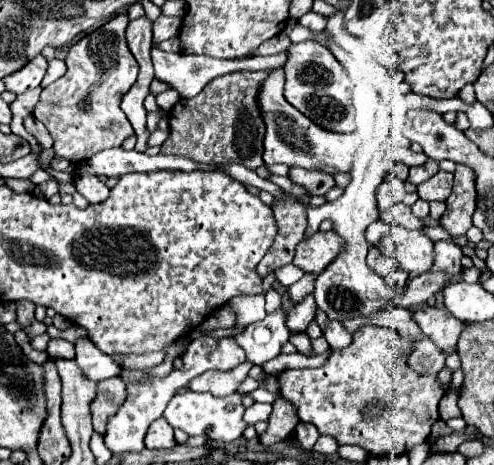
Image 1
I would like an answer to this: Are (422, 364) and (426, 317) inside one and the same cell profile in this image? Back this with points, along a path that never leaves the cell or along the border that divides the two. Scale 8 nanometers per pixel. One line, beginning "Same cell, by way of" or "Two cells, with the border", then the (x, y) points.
Two cells, with the border (424, 335), (426, 337), (429, 337), (433, 341), (433, 344), (435, 344), (435, 346), (441, 352), (443, 352), (443, 354), (446, 354), (446, 356)

